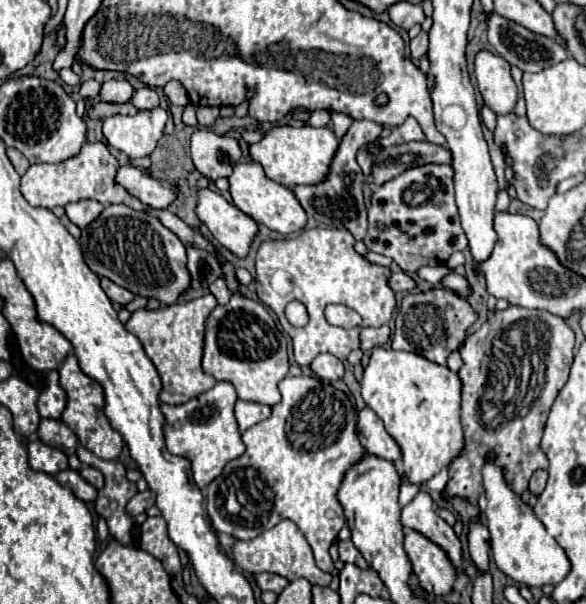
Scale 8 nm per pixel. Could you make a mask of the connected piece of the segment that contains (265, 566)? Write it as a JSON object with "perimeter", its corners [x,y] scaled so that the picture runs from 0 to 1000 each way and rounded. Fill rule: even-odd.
{"perimeter":[[[481,861],[474,864],[468,874],[447,881],[444,887],[430,891],[430,894],[403,894],[396,904],[396,924],[399,930],[420,947],[420,950],[444,950],[444,947],[464,947],[474,954],[485,954],[491,960],[509,960],[509,957],[522,957],[529,967],[543,967],[543,970],[560,970],[567,954],[549,947],[532,921],[532,907],[522,897],[519,884],[512,881],[512,874],[498,864],[498,861]]]}

